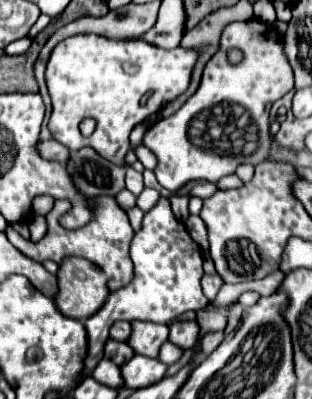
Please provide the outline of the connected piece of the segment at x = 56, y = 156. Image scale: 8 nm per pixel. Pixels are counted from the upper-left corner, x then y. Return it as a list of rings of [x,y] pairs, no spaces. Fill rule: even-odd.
[[[53,139],[45,141],[40,140],[35,149],[37,149],[39,155],[43,155],[43,159],[47,159],[47,161],[65,163],[65,161],[69,159],[69,149]]]

